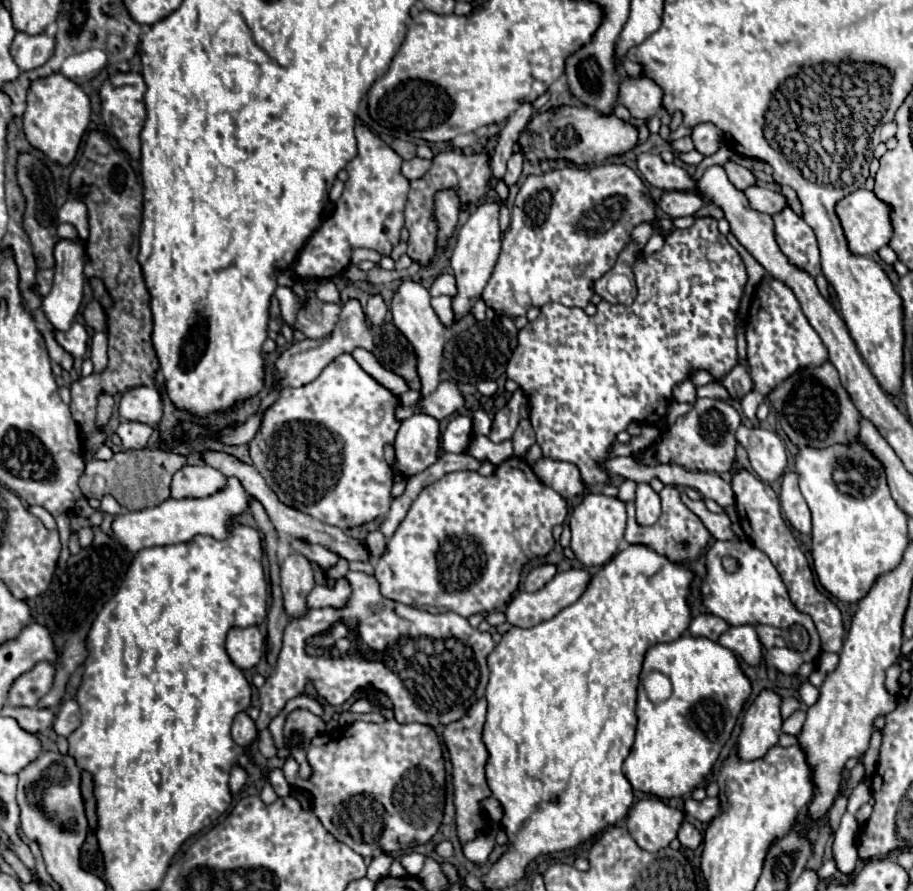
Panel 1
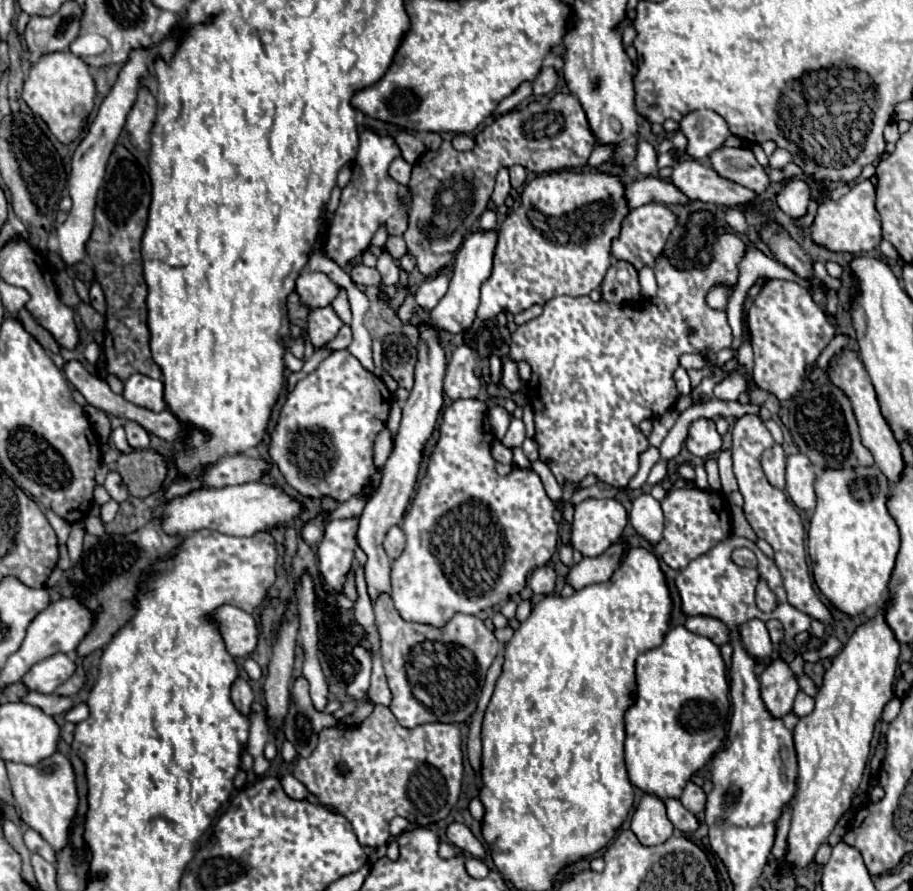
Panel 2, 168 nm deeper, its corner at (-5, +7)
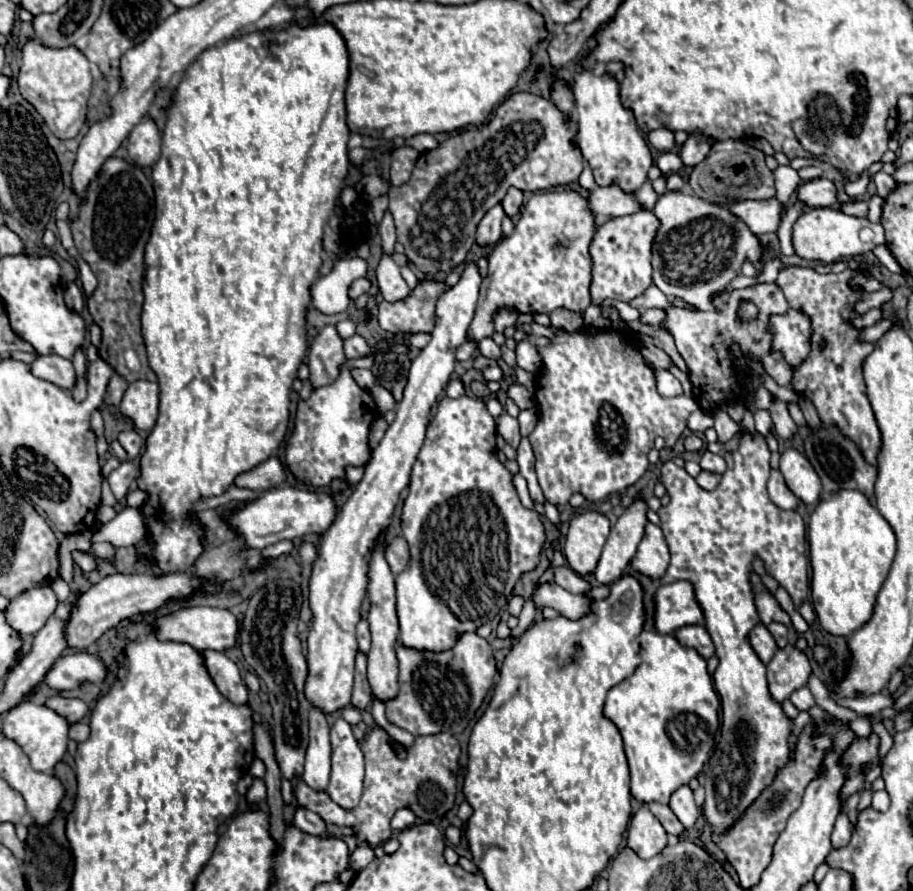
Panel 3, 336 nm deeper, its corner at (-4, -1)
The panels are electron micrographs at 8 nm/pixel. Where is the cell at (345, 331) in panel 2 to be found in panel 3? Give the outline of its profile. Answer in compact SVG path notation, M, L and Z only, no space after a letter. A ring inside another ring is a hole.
M354 335L350 339L344 341L344 351L346 351L346 357L348 359L358 359L358 357L364 357L370 353L370 347L368 343L364 341L364 337L360 335Z

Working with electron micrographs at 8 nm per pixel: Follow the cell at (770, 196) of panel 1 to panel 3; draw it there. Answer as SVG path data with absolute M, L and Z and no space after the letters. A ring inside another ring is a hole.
M814 179L798 187L798 199L804 201L806 207L836 207L838 189L828 179Z

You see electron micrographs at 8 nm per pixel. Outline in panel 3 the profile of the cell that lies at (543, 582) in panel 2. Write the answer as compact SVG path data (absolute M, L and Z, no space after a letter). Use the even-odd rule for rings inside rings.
M546 583L538 587L536 603L538 607L552 607L562 617L576 621L586 617L586 613L590 613L592 599L588 595L574 595L556 583Z

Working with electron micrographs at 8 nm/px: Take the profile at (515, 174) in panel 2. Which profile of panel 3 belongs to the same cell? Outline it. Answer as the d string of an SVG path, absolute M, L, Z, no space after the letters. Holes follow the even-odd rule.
M510 187L508 193L506 193L506 197L504 197L504 201L502 201L504 213L506 213L508 217L514 217L514 215L518 215L520 205L522 205L522 191Z

